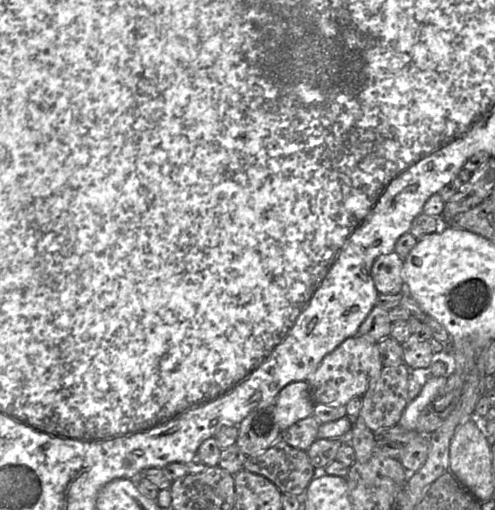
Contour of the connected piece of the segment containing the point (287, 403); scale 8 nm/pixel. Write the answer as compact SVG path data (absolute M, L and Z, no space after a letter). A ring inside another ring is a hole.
M307 381L287 384L274 402L275 419L282 431L313 414L314 402Z

